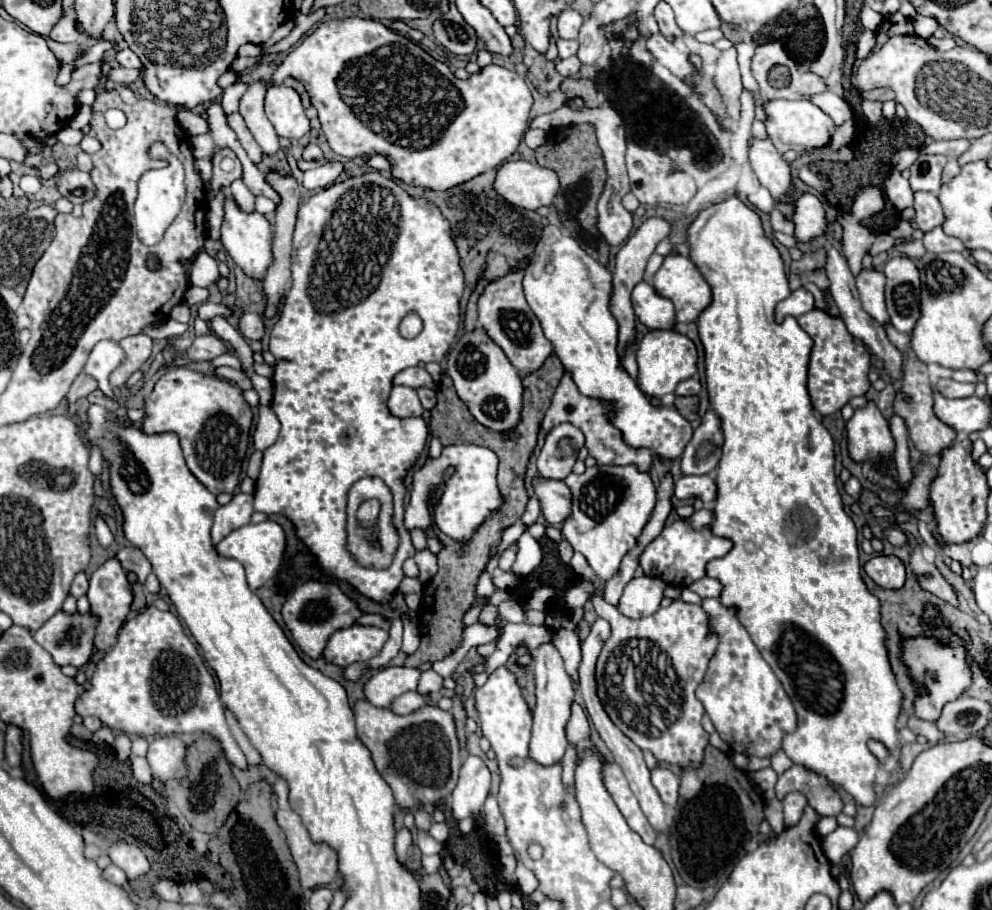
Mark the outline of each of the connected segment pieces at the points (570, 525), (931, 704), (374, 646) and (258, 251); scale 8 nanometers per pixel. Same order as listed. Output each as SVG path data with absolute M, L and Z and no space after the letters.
M636 464L628 466L592 466L584 474L570 474L564 480L572 494L572 516L562 524L562 534L576 552L582 552L600 580L608 580L618 572L624 554L634 546L656 502L656 488L648 472L640 472Z
M950 632L946 642L924 636L924 634L902 638L900 660L908 668L908 676L918 684L916 700L914 700L914 714L928 722L938 720L942 706L962 696L962 692L972 684L972 668L968 664L966 642L958 634Z
M350 626L334 632L324 648L324 660L328 664L346 668L354 662L368 662L380 654L388 632L372 626Z
M226 196L224 200L224 224L222 224L222 244L226 248L226 252L232 256L232 260L252 278L262 280L266 268L272 262L272 248L270 248L270 240L272 240L272 230L268 220L258 214L258 212L244 212L238 208L238 204L234 202L232 196Z

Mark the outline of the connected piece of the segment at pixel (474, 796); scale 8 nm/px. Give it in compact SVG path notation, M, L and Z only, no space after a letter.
M468 756L460 768L458 784L452 792L452 814L456 820L478 816L490 792L490 770L480 756Z

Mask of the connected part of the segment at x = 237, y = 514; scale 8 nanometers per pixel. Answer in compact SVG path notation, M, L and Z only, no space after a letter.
M234 494L232 502L226 506L220 506L214 514L214 526L212 526L212 546L216 546L224 536L228 536L232 530L244 526L250 522L254 508L252 508L252 494Z

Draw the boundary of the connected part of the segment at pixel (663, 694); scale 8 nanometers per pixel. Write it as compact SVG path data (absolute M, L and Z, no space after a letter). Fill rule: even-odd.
M594 598L594 610L612 626L612 634L596 662L598 696L602 706L612 716L612 722L638 748L652 752L658 762L676 764L680 768L702 766L704 748L708 746L708 732L700 724L704 706L696 698L696 688L704 682L708 664L720 644L718 634L712 630L710 616L700 604L688 604L682 600L674 600L670 606L638 620L626 618L618 612L618 608L606 604L602 598ZM628 662L630 668L646 668L644 676L640 676L640 670L636 670L636 680L640 680L636 684L636 692L642 698L644 708L624 708L626 696L622 694L620 684L612 684L608 680L624 678Z

